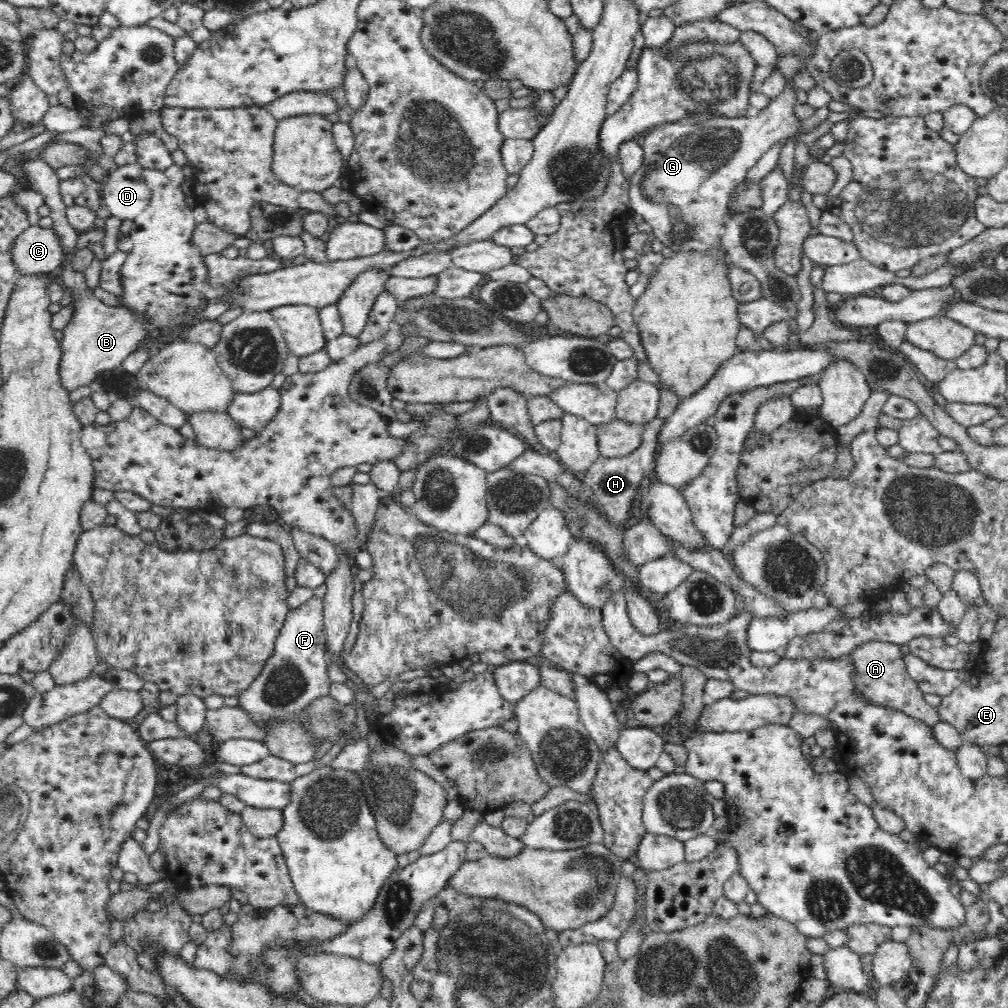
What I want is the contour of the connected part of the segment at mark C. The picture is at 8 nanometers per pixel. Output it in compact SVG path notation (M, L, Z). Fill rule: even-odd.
M30 226L14 244L13 260L22 275L56 274L65 257L65 249L52 228Z

